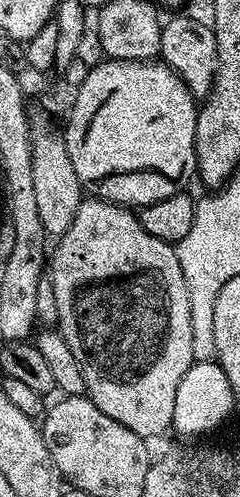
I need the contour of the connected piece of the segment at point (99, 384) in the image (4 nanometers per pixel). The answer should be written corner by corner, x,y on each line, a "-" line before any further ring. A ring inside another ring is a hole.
82,200
76,211
80,219
72,219
72,227
57,238
58,250
48,257
48,276
52,295
56,295
57,325
64,325
62,337
68,347
72,347
76,363
80,363
86,384
85,396
96,403
108,419
116,419
116,423
124,423
128,431
153,439
173,426
176,387
195,362
188,287
184,283
184,271
180,271
178,250
171,242
148,235
133,208
94,200

